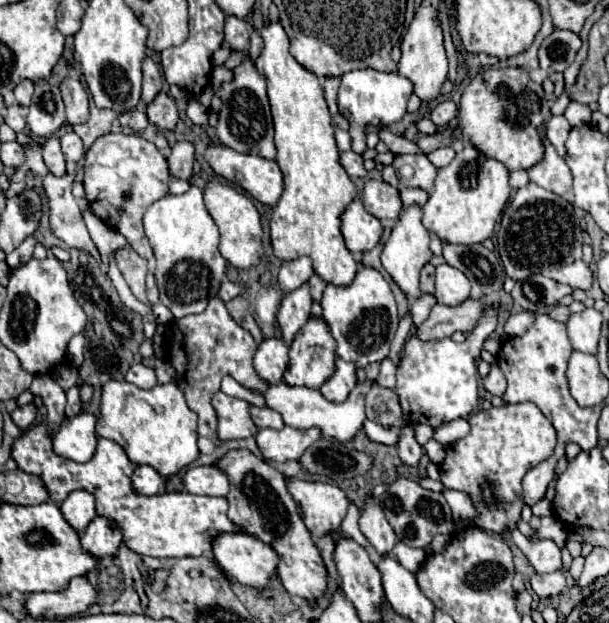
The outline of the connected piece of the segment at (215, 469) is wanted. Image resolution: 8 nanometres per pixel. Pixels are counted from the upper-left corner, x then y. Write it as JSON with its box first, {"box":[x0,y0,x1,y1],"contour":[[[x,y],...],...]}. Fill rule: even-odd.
{"box":[183,466,229,496],"contour":[[[193,466],[183,476],[185,490],[189,494],[207,494],[207,496],[227,496],[229,478],[219,466]]]}

